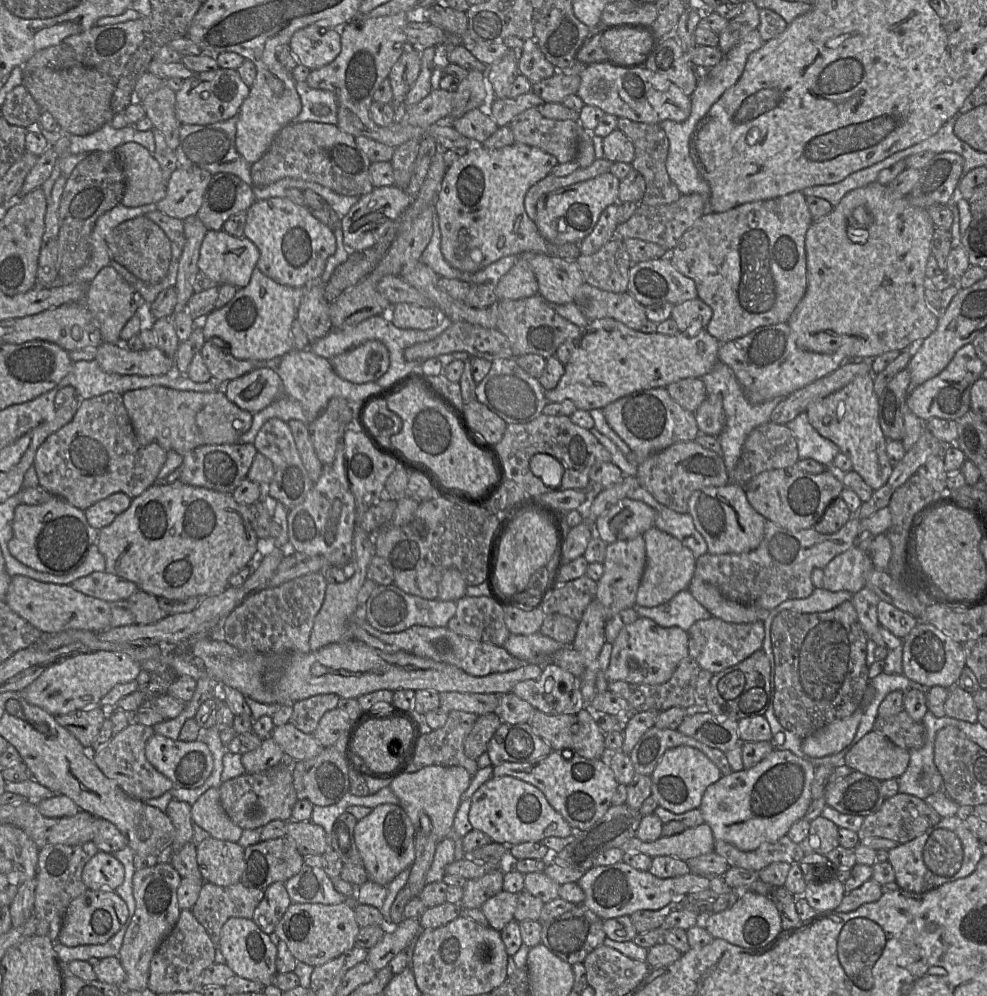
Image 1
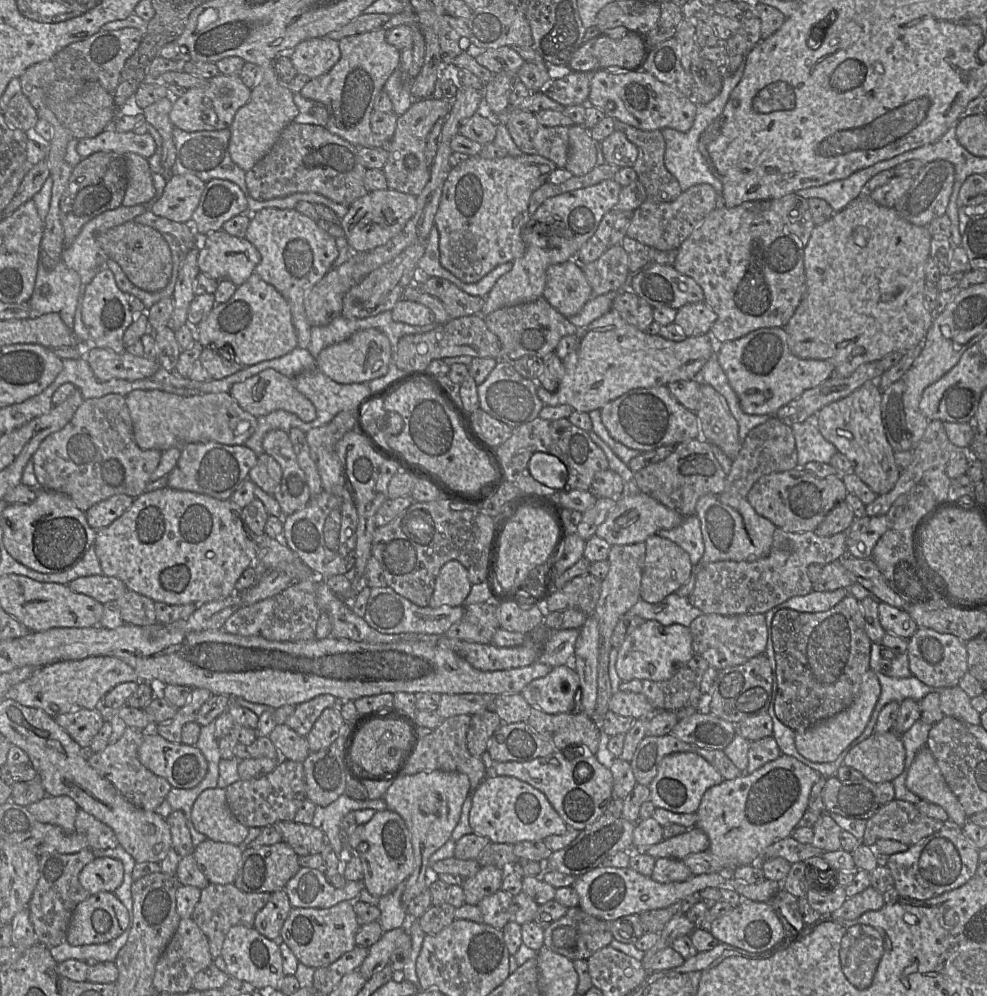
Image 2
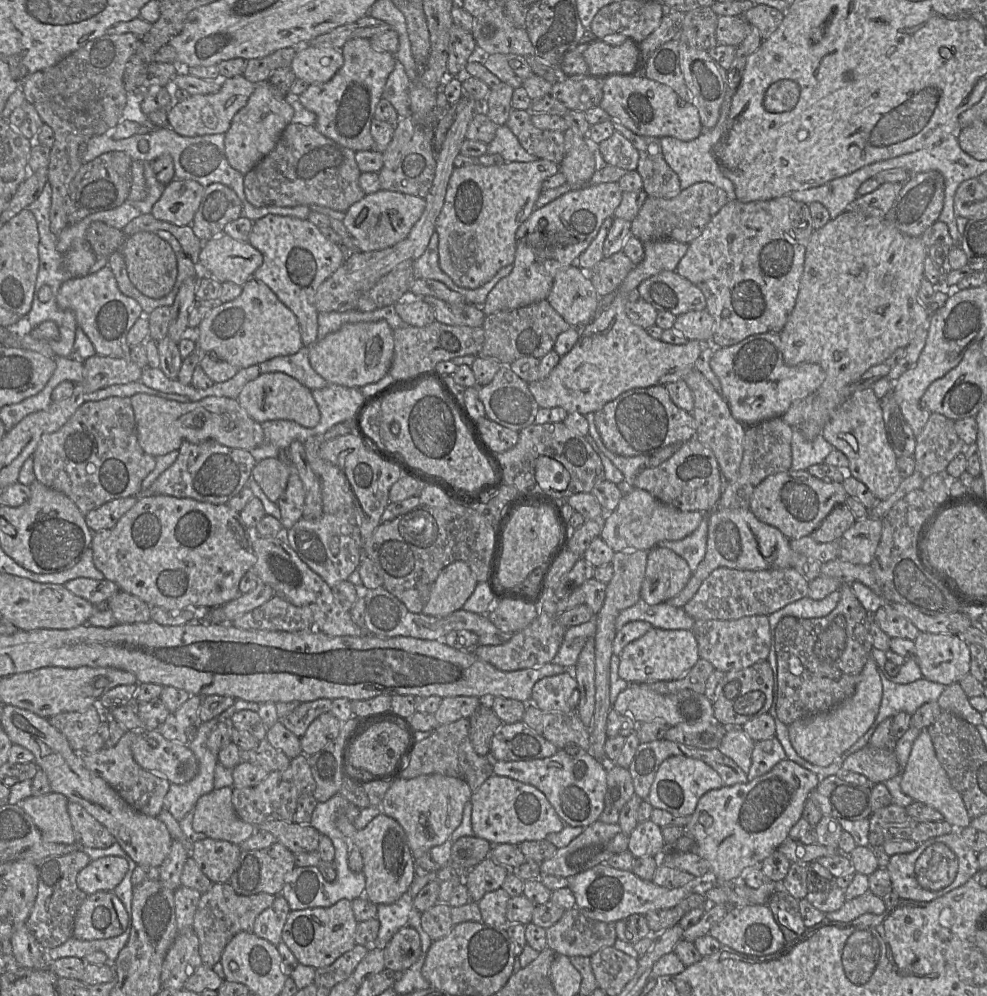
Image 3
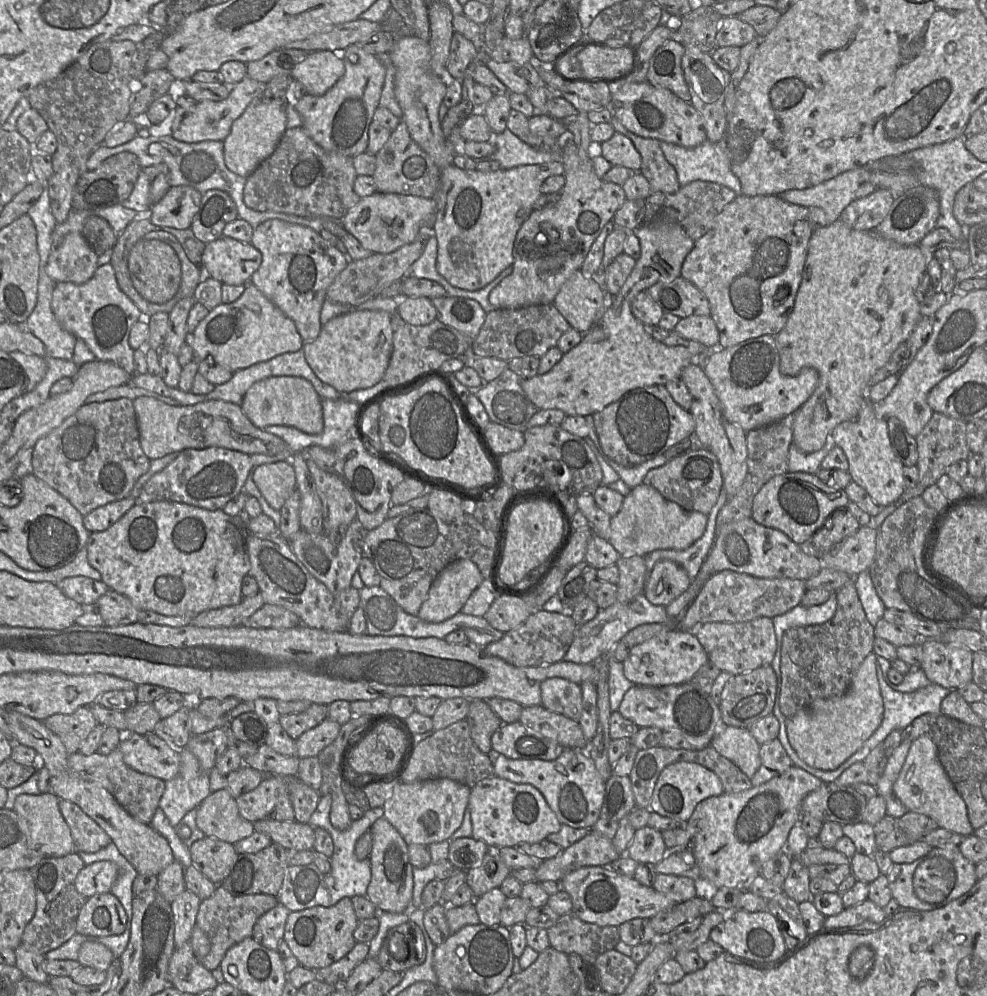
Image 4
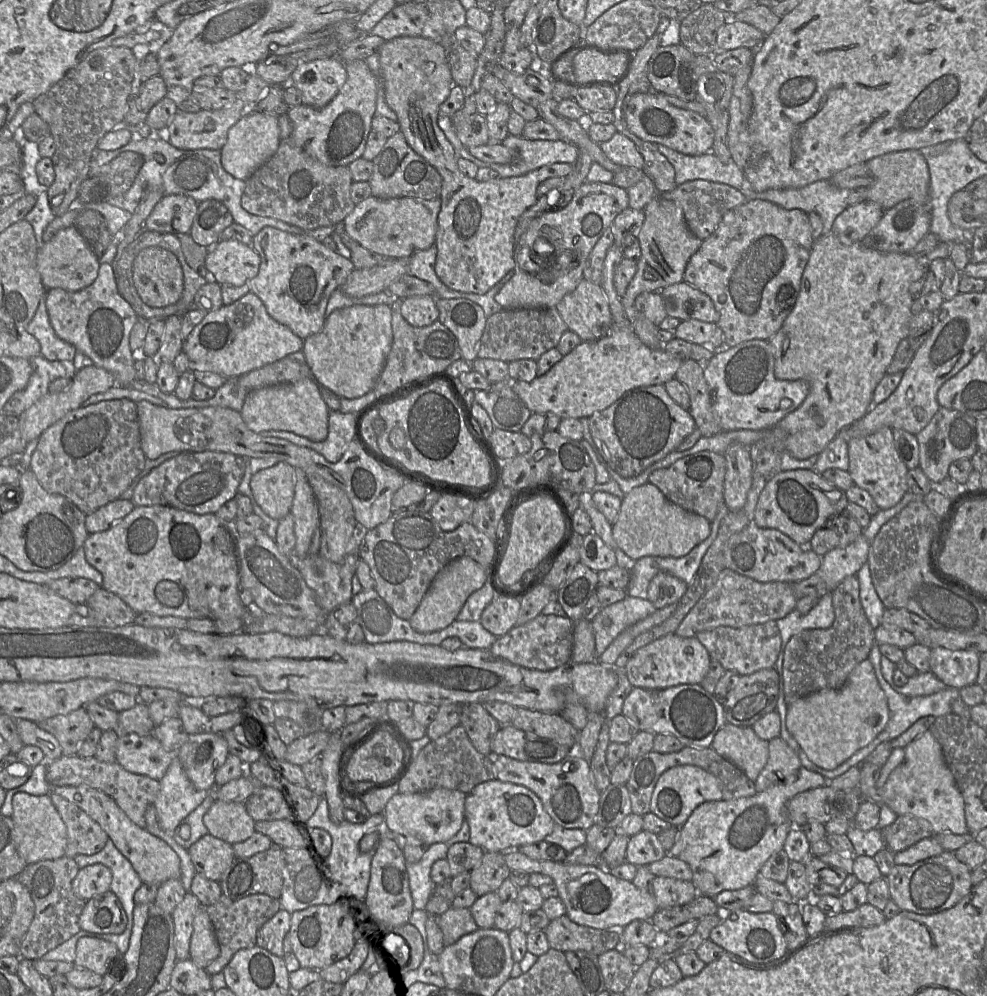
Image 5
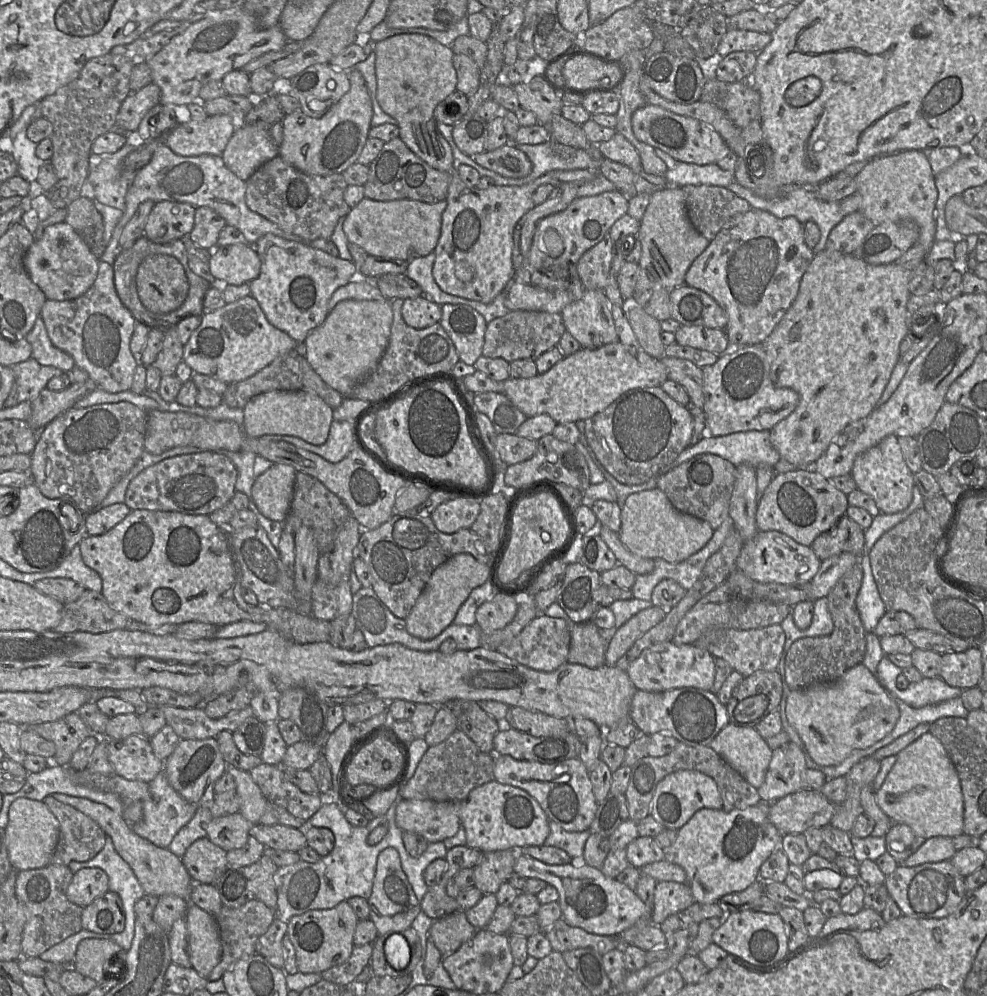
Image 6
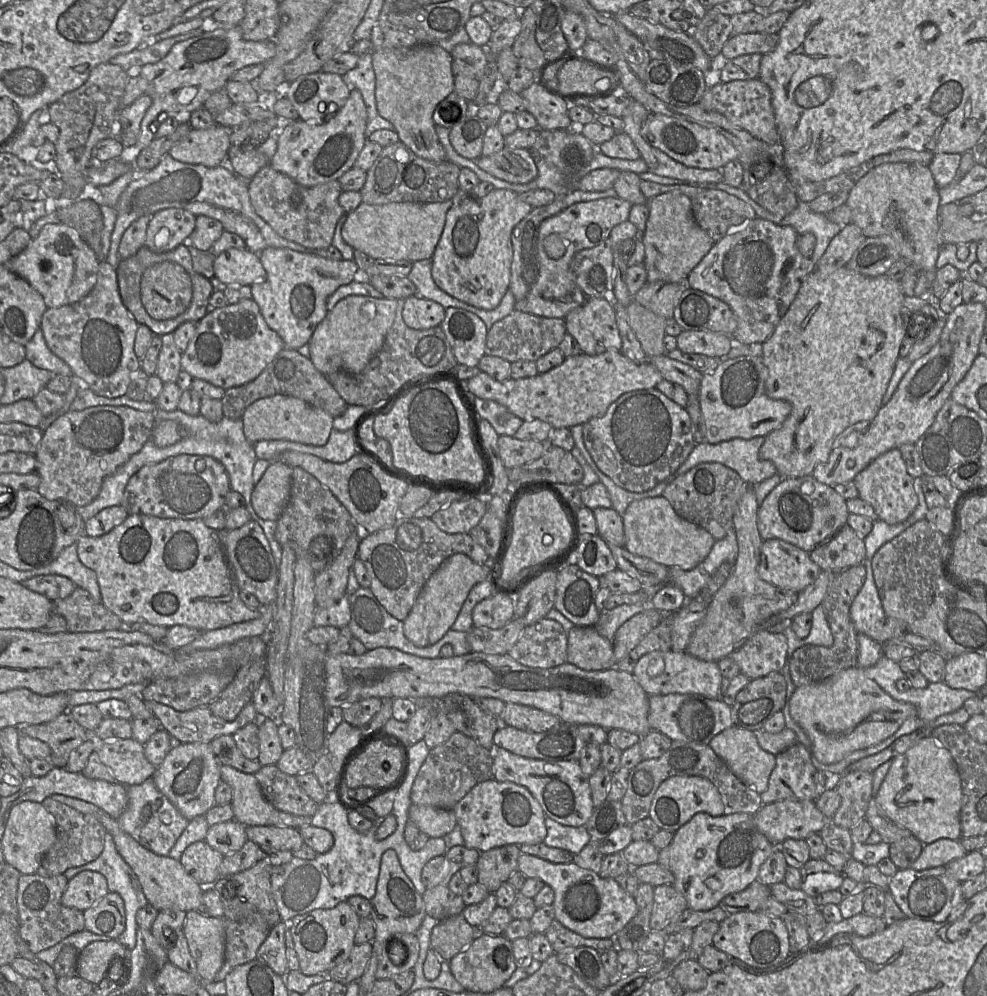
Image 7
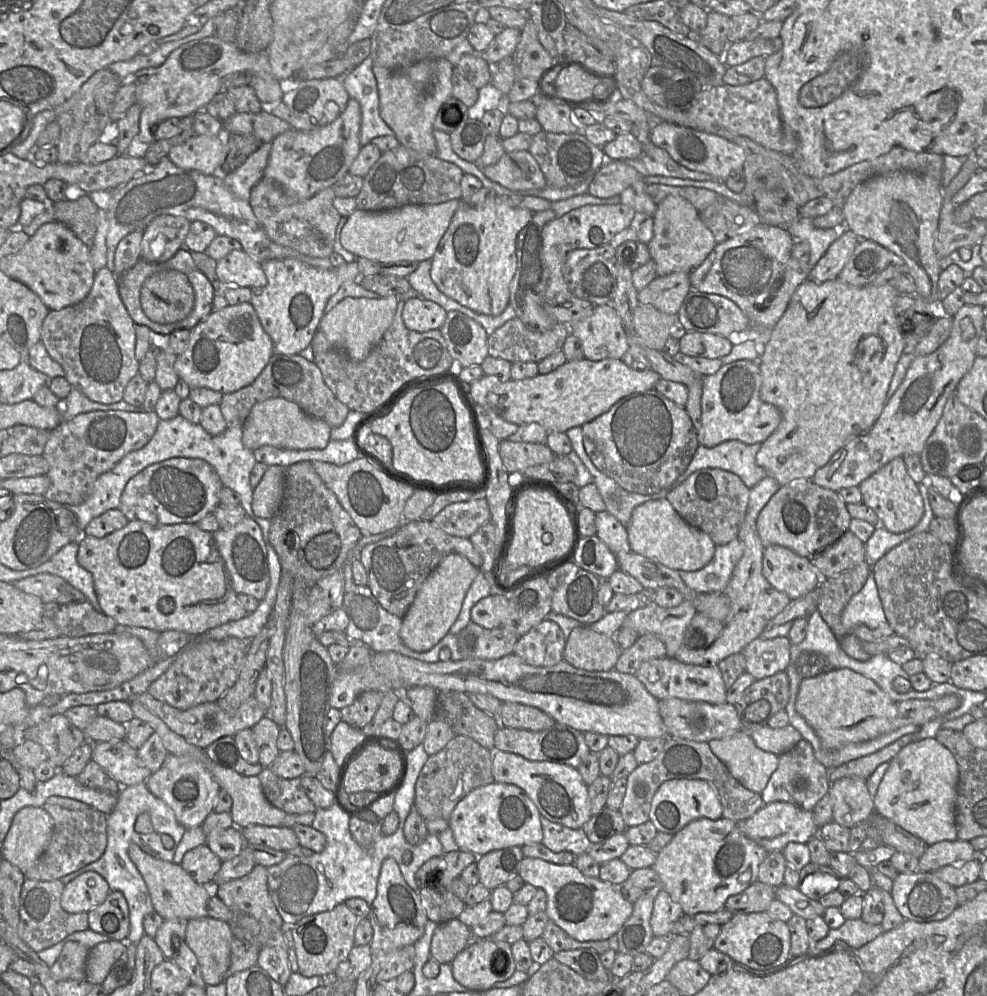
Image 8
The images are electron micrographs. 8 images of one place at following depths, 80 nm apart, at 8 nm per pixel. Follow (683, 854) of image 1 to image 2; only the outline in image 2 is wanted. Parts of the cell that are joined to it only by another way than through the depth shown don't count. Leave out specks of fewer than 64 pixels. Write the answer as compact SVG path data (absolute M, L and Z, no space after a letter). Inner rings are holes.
M698 827L688 829L686 832L663 839L650 846L644 853L657 858L673 858L682 860L692 853L704 852L709 848L709 839L703 830Z

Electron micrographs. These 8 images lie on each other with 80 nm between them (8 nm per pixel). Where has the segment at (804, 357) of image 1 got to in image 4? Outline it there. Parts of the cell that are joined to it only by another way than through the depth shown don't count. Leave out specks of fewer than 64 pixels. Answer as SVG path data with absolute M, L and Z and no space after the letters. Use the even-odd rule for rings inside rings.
M763 335L712 353L704 372L719 398L725 418L746 433L790 417L811 397L819 374L815 368L805 367L796 376L780 372L780 356L775 336Z

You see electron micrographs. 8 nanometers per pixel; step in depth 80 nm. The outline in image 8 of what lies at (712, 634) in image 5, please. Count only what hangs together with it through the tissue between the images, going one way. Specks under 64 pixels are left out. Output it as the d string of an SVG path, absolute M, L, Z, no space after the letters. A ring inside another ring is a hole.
M758 637L743 648L746 672L756 680L785 671L790 664L792 643L787 637Z

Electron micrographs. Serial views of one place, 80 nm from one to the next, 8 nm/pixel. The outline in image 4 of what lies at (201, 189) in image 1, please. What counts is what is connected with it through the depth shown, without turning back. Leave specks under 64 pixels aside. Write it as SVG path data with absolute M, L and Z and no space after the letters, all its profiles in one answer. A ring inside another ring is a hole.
M172 186L150 209L150 221L157 226L176 229L191 227L202 193L190 186Z

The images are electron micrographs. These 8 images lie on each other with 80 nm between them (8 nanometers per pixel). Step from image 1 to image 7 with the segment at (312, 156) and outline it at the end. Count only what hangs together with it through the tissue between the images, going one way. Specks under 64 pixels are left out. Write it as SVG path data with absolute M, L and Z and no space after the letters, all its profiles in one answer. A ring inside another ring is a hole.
M270 164L260 169L248 183L248 194L254 211L279 236L310 249L327 248L332 244L337 222L347 214L338 202L341 192L338 180L305 187L276 171Z

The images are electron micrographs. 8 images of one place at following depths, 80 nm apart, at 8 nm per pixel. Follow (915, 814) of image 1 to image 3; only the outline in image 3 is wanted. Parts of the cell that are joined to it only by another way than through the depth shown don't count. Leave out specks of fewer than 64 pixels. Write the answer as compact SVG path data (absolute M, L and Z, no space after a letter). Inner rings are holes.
M894 803L883 807L869 817L869 846L882 847L889 841L913 841L918 845L926 840L956 831L945 820L919 821L908 815L906 809Z

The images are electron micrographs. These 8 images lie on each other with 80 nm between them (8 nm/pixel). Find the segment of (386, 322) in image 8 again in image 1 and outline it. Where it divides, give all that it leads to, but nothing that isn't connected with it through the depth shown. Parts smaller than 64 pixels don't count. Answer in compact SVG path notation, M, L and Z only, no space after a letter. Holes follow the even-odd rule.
M368 340L329 361L340 378L355 384L376 382L390 362L387 347L378 340Z

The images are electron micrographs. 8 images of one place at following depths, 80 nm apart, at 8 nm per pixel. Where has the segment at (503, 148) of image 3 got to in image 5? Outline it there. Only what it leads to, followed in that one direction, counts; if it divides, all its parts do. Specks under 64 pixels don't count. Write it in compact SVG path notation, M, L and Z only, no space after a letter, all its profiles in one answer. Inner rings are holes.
M508 134L501 144L520 155L519 162L515 164L489 163L489 168L503 178L522 176L553 163L574 164L579 156L578 148L563 140L529 140Z

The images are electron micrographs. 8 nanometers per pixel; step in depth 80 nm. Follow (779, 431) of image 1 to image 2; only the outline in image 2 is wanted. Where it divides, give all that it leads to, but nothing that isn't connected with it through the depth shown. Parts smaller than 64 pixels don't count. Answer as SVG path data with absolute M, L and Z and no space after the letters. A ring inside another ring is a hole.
M777 417L751 429L742 443L739 454L732 462L725 481L724 492L746 498L755 482L764 475L784 472L797 467L797 449L790 426Z

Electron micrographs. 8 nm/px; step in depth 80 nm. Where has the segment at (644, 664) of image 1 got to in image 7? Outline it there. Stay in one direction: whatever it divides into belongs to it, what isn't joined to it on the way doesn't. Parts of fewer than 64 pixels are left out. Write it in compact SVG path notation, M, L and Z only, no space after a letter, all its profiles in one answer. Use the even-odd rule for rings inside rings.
M653 651L643 655L632 672L648 696L698 694L710 699L720 698L721 672L717 662L704 661L686 651Z

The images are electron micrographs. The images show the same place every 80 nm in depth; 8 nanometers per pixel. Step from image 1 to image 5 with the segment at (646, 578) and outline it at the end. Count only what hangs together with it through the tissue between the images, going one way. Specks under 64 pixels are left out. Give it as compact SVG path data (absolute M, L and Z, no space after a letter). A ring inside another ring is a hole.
M659 572L649 584L648 600L656 609L678 604L687 588L688 585L681 579L668 572Z

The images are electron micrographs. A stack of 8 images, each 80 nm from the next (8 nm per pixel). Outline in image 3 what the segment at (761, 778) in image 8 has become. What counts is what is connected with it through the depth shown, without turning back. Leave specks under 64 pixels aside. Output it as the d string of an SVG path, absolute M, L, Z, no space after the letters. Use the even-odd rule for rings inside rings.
M727 728L718 750L731 758L746 774L751 767L755 741L742 728Z

